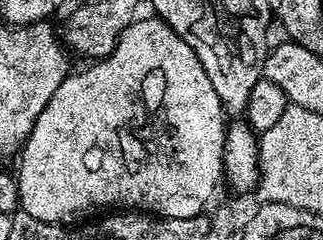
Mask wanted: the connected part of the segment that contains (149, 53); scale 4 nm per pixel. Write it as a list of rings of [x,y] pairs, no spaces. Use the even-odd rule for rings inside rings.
[[[140,17],[131,22],[129,28],[125,28],[125,32],[121,32],[121,36],[108,58],[96,61],[88,70],[83,70],[80,74],[68,73],[57,88],[57,92],[53,92],[49,104],[45,104],[41,116],[37,116],[31,134],[23,143],[21,153],[18,155],[18,158],[20,157],[19,170],[17,169],[19,204],[21,209],[29,212],[29,216],[37,216],[37,220],[42,222],[63,224],[71,220],[67,218],[75,218],[78,214],[85,213],[86,210],[146,212],[161,218],[192,218],[208,209],[207,201],[214,196],[219,182],[221,186],[223,178],[223,149],[228,128],[228,123],[223,122],[225,111],[216,90],[213,89],[209,76],[205,76],[205,68],[201,64],[201,60],[197,60],[193,48],[189,48],[189,44],[185,44],[185,40],[181,40],[181,36],[177,36],[177,32],[173,32],[171,25],[162,18],[150,17]]]

